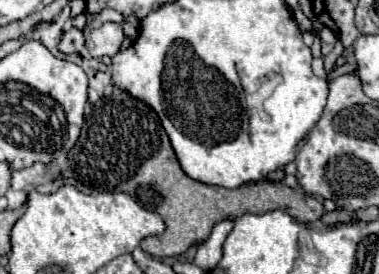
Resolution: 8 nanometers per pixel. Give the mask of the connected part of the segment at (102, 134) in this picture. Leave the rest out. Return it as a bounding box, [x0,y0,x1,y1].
[62,88,324,256]

